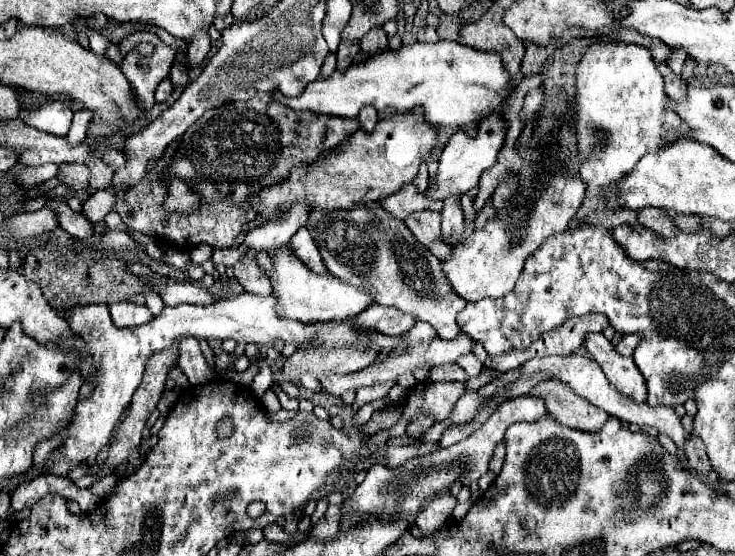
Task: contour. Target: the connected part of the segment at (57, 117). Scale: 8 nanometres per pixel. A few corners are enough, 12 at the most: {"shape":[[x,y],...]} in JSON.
{"shape":[[66,103],[26,105],[26,125],[66,135],[72,109]]}

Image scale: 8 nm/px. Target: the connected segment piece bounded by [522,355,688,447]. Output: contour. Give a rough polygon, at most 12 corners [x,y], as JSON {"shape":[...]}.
{"shape":[[580,355],[534,357],[522,373],[568,383],[620,421],[654,427],[678,447],[688,435],[670,407],[634,403]]}

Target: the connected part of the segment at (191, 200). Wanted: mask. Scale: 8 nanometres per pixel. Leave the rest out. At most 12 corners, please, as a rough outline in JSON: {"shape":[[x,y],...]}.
{"shape":[[170,179],[166,207],[192,213],[198,195],[180,179]]}

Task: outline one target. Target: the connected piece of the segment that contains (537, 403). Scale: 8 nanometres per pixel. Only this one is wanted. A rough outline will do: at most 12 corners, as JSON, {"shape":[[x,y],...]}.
{"shape":[[540,397],[508,399],[468,439],[374,465],[342,515],[406,519],[454,481],[478,481],[510,423],[546,415]]}

